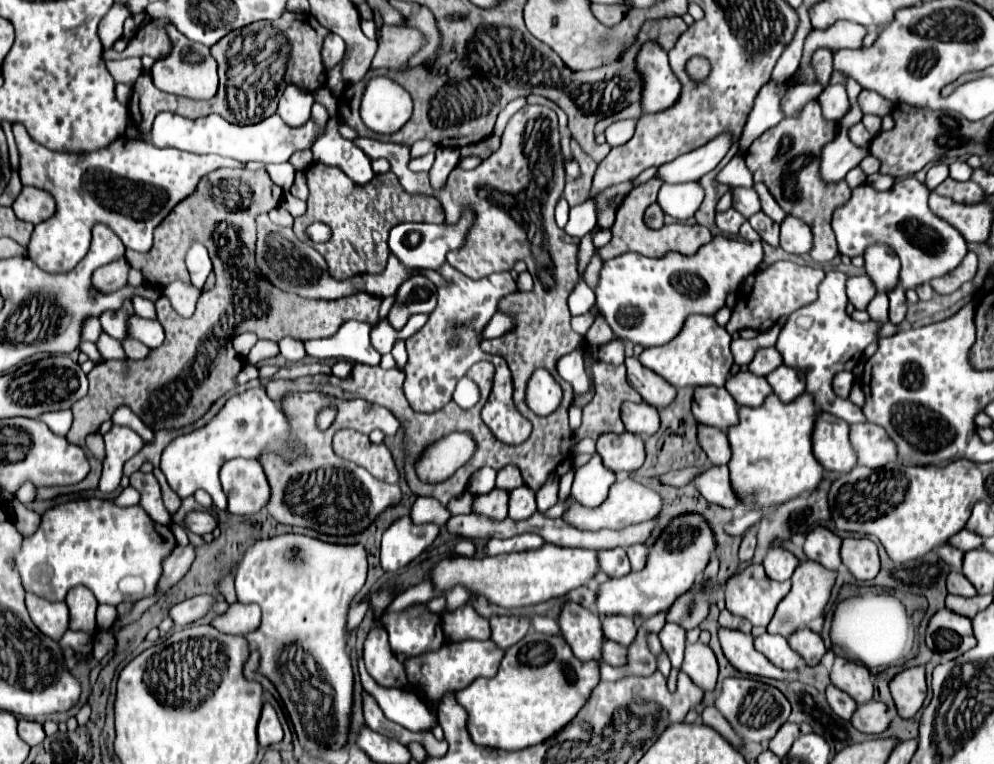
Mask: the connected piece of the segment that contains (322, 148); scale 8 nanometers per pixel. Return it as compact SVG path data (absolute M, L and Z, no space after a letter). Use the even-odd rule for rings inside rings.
M326 132L314 144L314 160L342 168L356 184L366 184L374 178L370 158L354 144L344 140L338 132Z

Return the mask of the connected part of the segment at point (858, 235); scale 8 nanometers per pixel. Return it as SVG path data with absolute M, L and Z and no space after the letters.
M916 178L894 182L888 192L878 192L870 184L852 190L846 204L838 206L832 214L832 230L838 240L838 252L844 256L860 256L864 248L874 242L892 246L902 262L900 280L905 290L918 288L933 278L954 270L966 256L966 240L946 220L938 218L928 208L930 190Z

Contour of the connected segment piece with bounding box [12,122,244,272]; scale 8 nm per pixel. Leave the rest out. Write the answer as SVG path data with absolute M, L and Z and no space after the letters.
M18 122L12 126L14 138L20 152L20 180L24 186L44 188L48 194L56 200L56 212L46 222L40 222L34 232L28 246L28 258L34 260L42 270L46 272L70 272L88 252L90 238L92 238L92 226L94 224L106 224L118 234L124 248L136 250L136 252L148 252L152 248L152 232L154 228L178 206L178 202L186 200L194 190L198 188L198 182L218 170L218 168L244 168L242 162L236 162L232 158L222 156L198 156L190 152L182 152L176 148L156 148L150 146L146 140L130 140L126 136L116 138L110 146L94 150L94 152L52 152L38 142L34 142L26 128Z

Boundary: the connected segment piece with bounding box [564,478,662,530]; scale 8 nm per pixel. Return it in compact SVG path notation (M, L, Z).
M630 478L626 480L618 480L612 488L610 494L606 498L604 504L600 504L598 508L584 508L584 506L572 506L566 514L564 520L570 522L576 528L582 530L602 530L602 528L610 528L610 530L622 530L630 524L640 524L646 520L656 518L662 512L662 496L656 494L656 490L634 482Z

